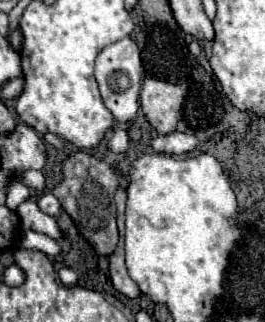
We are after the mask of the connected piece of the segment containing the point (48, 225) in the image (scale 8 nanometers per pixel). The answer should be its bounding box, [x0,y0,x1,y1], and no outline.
[18,200,64,240]

